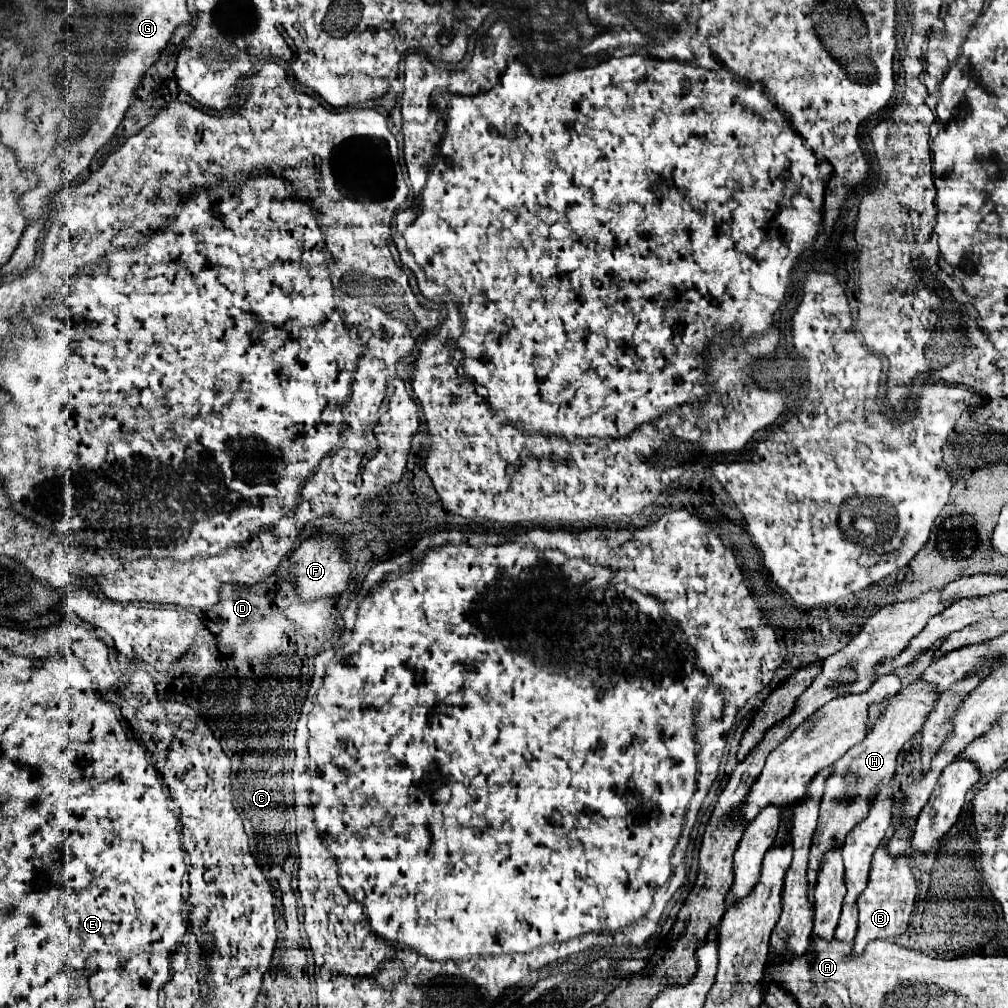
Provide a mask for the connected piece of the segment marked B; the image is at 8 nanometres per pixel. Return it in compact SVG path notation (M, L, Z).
M881 842L881 846L873 854L871 862L871 874L869 874L869 886L857 900L859 906L859 930L855 936L853 954L863 952L867 942L871 940L891 940L907 930L909 916L915 910L915 896L917 896L917 880L911 868L909 858L893 858L887 852L887 842Z

